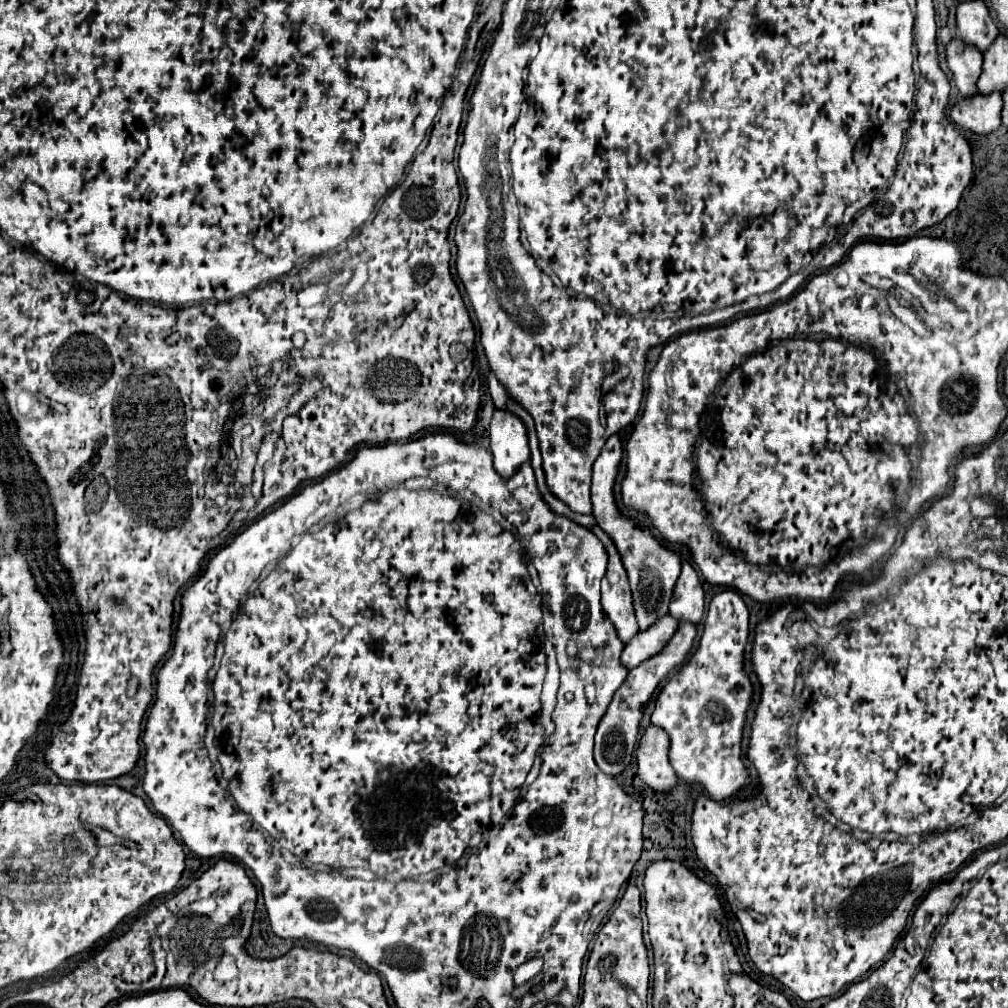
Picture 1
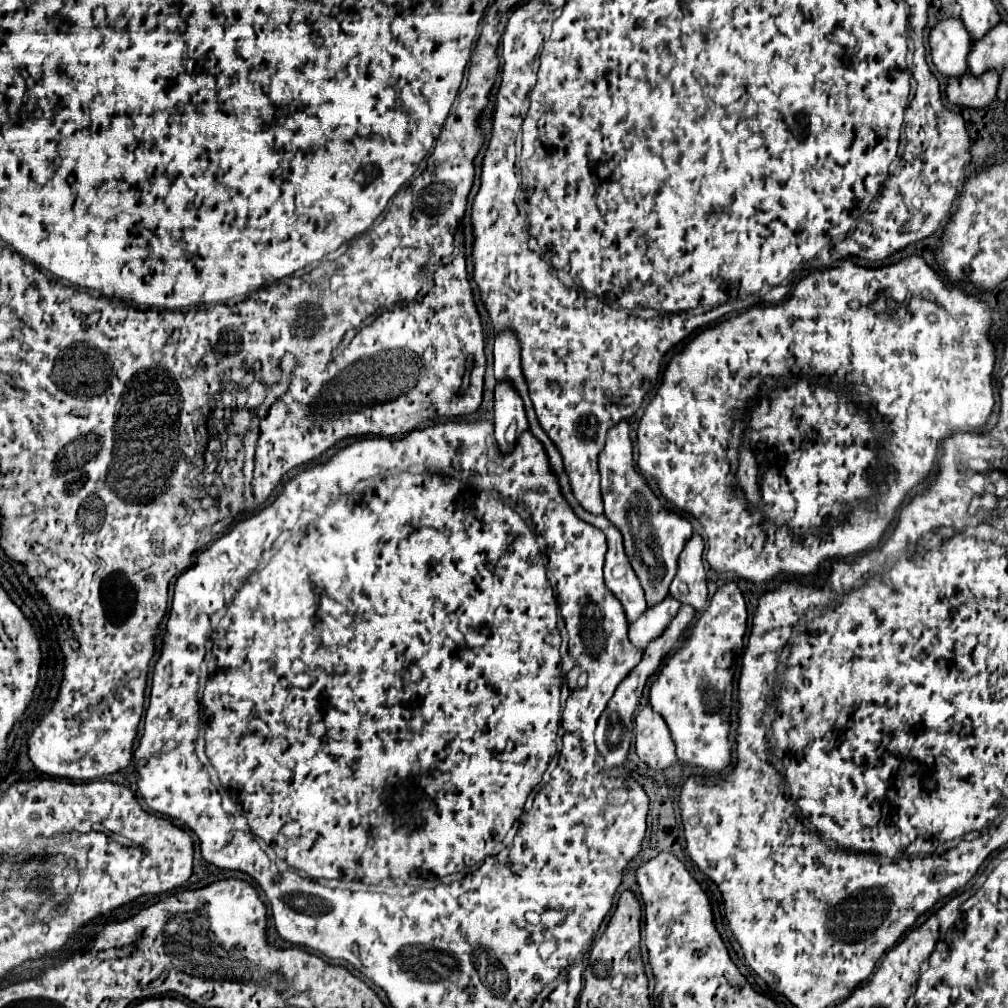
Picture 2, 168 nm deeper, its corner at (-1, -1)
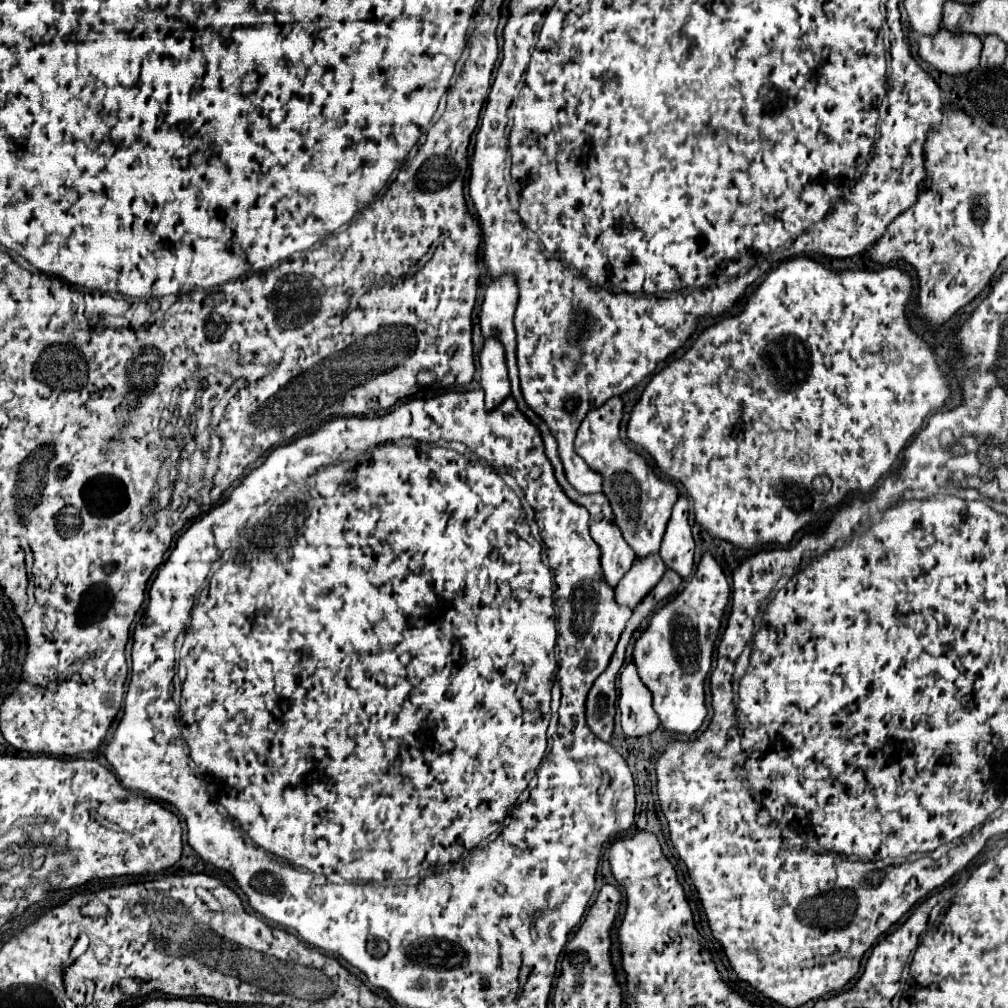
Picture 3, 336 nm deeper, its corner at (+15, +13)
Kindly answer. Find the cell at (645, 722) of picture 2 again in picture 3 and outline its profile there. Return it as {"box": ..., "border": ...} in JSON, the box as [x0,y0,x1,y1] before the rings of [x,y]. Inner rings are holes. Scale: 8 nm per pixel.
{"box":[620,662,660,736],"border":[[[630,662],[620,676],[620,722],[626,736],[648,736],[660,722],[652,710],[650,690],[642,684],[634,662]]]}

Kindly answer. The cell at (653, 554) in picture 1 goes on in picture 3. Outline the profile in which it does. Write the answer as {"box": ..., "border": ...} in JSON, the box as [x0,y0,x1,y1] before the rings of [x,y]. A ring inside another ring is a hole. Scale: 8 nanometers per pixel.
{"box":[574,398,678,560],"border":[[[610,398],[604,406],[590,410],[578,428],[574,446],[584,462],[602,476],[602,494],[614,510],[614,522],[636,558],[642,560],[660,550],[666,524],[678,500],[678,490],[670,480],[658,478],[646,460],[620,440],[622,406],[620,398]]]}

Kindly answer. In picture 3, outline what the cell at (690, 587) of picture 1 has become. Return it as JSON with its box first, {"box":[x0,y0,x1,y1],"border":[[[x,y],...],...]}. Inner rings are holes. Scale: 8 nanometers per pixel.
{"box":[660,496,694,578],"border":[[[684,496],[678,498],[672,510],[672,518],[662,538],[660,558],[664,560],[668,570],[674,570],[682,578],[688,578],[694,566],[694,540],[688,522],[688,500]]]}

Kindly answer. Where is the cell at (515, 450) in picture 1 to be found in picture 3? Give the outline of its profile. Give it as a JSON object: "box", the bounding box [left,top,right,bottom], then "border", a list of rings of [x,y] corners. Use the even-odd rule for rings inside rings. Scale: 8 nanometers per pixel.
{"box":[480,340,510,410],"border":[[[486,340],[480,352],[480,378],[486,392],[486,410],[498,408],[510,396],[510,380],[504,364],[504,348],[498,340]]]}

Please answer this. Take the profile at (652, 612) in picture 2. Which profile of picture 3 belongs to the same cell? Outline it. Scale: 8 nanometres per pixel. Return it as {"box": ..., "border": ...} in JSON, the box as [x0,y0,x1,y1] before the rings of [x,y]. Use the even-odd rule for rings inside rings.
{"box":[614,554,666,610],"border":[[[658,554],[648,556],[644,560],[634,560],[630,572],[624,576],[624,580],[620,580],[614,590],[618,606],[634,610],[644,600],[644,596],[662,580],[664,572],[666,568]]]}

